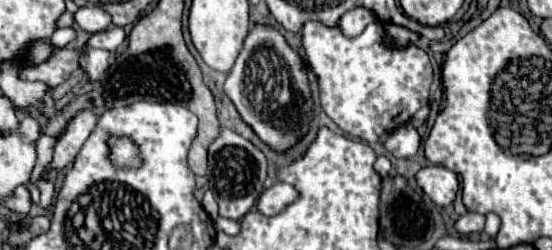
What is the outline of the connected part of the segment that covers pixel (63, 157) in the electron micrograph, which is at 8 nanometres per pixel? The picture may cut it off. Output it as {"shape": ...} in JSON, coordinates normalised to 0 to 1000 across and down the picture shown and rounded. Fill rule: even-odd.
{"shape":[[[145,440],[145,448],[138,448],[130,464],[130,480],[123,488],[120,520],[101,552],[94,648],[80,672],[76,712],[83,712],[83,696],[91,680],[112,680],[123,656],[130,656],[134,632],[138,632],[138,616],[145,608],[149,576],[163,544],[167,512],[170,512],[170,448],[167,440]]]}

